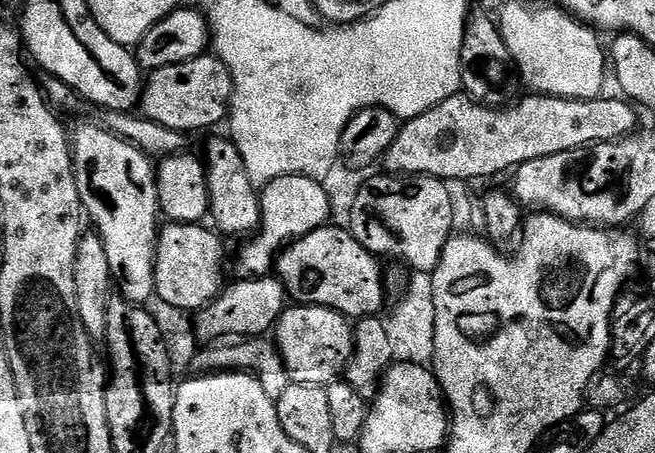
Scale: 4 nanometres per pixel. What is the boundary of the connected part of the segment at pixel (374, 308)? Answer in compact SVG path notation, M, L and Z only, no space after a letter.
M325 226L292 241L279 253L278 279L283 282L285 292L297 305L322 306L341 312L349 318L374 316L381 311L379 308L384 304L384 288L386 289L386 276L383 271L380 273L379 263L381 261L349 229Z

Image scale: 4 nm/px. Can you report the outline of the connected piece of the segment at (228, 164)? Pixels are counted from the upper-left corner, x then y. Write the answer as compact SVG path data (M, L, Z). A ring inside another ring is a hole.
M220 136L214 137L208 144L206 171L210 193L210 220L213 220L211 223L220 224L219 231L225 237L247 237L255 233L262 219L262 196L257 185L252 183L252 176L246 174L246 162L242 162L242 154L235 142L230 138L224 137L223 140Z

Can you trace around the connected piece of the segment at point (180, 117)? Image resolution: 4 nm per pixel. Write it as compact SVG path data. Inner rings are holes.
M205 54L174 66L151 69L140 104L145 120L153 120L175 132L191 134L225 123L232 103L232 75L215 54Z

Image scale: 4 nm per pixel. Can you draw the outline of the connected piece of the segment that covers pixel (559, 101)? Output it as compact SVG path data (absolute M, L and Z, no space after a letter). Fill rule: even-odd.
M457 94L434 106L426 114L407 121L401 127L396 141L392 143L391 150L384 155L382 164L383 167L388 167L385 169L389 173L402 176L436 176L443 181L464 179L475 182L484 180L487 176L496 176L499 172L511 173L520 165L534 162L538 158L550 158L566 150L586 148L590 144L601 144L611 140L623 140L624 137L633 135L637 131L637 109L624 98L604 99L571 100L561 96L528 94L525 100L517 99L511 106L488 107L467 94Z

